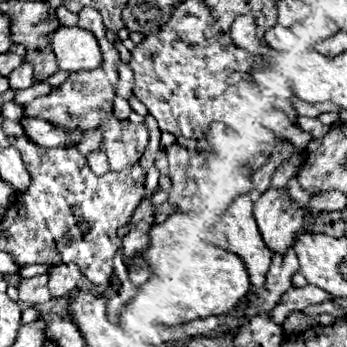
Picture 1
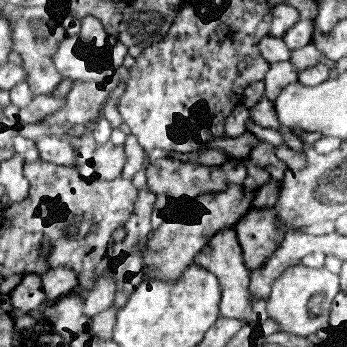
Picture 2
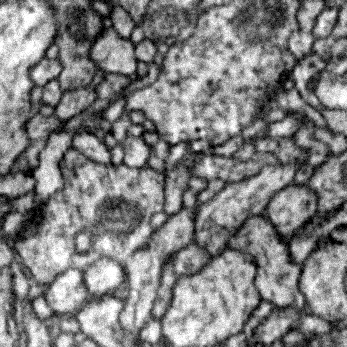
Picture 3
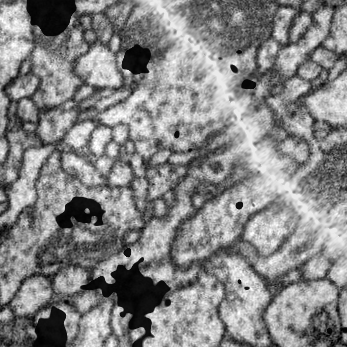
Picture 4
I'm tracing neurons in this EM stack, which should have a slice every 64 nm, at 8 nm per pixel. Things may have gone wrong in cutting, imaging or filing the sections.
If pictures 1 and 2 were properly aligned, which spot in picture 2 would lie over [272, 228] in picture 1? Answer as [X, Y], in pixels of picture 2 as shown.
[254, 252]

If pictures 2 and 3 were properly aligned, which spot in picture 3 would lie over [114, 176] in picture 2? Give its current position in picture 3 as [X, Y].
[140, 165]

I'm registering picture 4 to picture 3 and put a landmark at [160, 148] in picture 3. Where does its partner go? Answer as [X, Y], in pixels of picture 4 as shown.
[140, 163]

